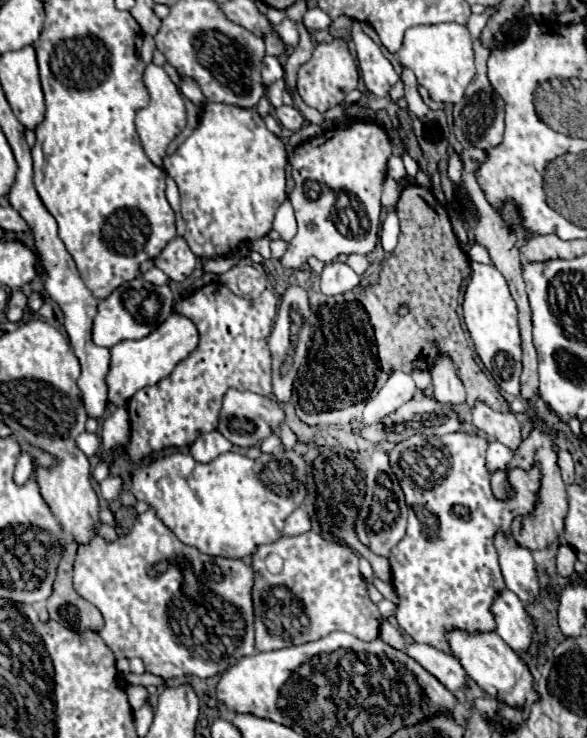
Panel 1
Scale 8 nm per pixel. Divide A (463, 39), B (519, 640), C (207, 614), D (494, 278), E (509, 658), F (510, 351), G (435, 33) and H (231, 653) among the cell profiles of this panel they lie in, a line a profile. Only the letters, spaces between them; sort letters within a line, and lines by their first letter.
A G
B
C H
D F
E

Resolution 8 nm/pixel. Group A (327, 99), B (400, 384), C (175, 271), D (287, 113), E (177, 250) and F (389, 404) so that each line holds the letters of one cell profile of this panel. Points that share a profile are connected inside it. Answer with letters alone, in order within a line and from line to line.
A
B F
C E
D

